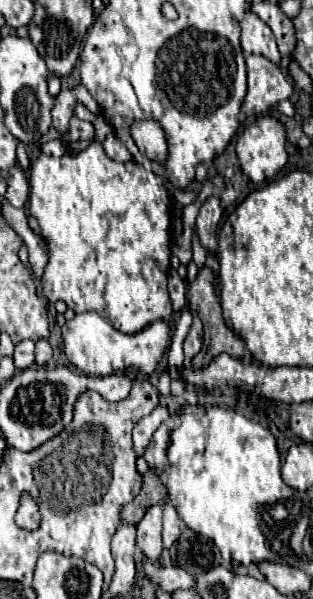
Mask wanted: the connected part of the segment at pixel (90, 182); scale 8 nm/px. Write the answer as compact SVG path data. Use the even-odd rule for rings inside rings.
M92 143L88 149L76 153L76 155L62 155L62 157L50 157L50 155L40 155L32 167L30 167L30 215L34 215L40 223L40 235L44 237L50 253L50 261L46 265L46 271L42 275L42 291L44 297L50 303L64 301L70 309L76 313L86 313L86 311L96 311L102 315L102 319L108 319L108 323L122 331L122 333L138 333L144 327L148 327L154 321L168 321L172 315L172 303L168 297L166 289L166 273L170 267L170 197L164 189L164 179L154 175L152 171L146 171L142 165L136 163L116 163L112 161L100 143Z

